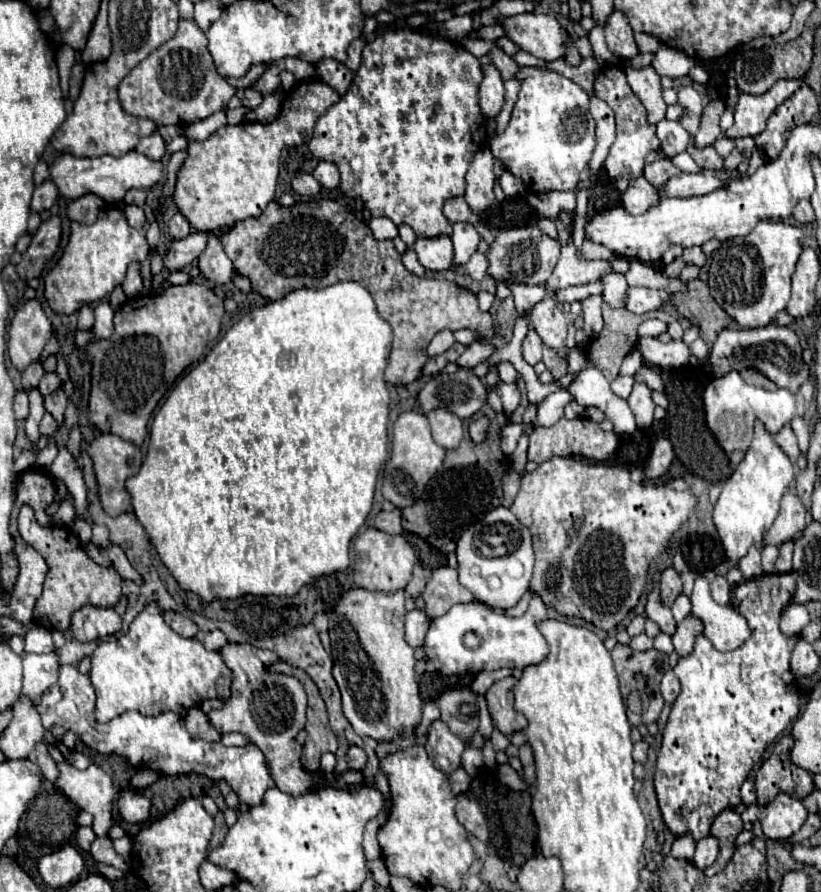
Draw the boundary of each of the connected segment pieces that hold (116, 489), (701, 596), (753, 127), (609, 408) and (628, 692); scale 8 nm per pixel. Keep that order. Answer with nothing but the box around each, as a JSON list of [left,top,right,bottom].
[[87,434,143,516],[691,576,751,650],[725,80,803,138],[569,362,637,434],[611,644,671,726]]

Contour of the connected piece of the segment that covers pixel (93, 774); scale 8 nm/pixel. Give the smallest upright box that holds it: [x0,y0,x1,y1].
[55,762,117,836]

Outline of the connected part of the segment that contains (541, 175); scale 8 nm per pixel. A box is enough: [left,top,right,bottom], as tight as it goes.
[491,68,595,194]

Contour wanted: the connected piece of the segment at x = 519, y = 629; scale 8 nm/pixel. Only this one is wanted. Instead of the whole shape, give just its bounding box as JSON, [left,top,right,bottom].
[425,594,557,674]

